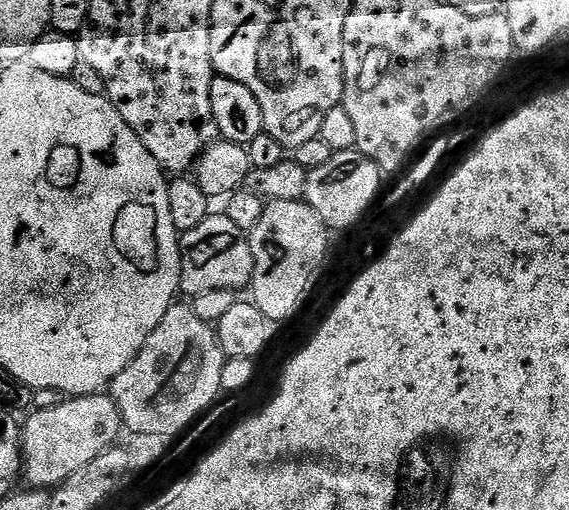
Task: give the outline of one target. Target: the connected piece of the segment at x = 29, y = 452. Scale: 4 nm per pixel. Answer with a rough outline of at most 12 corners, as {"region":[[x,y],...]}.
{"region":[[112,394],[34,410],[23,479],[56,489],[123,435]]}

